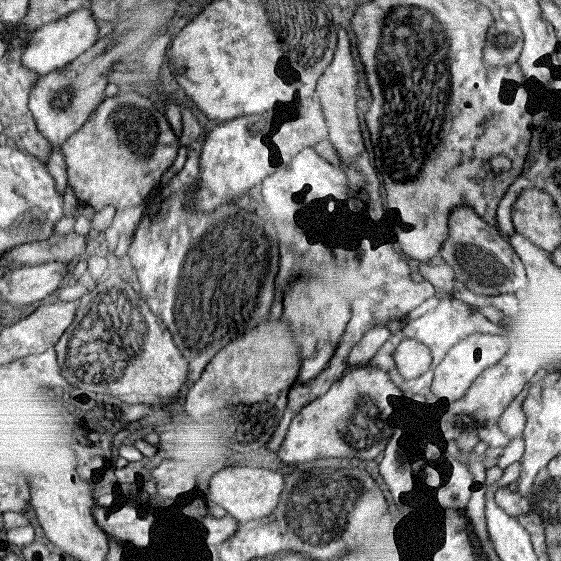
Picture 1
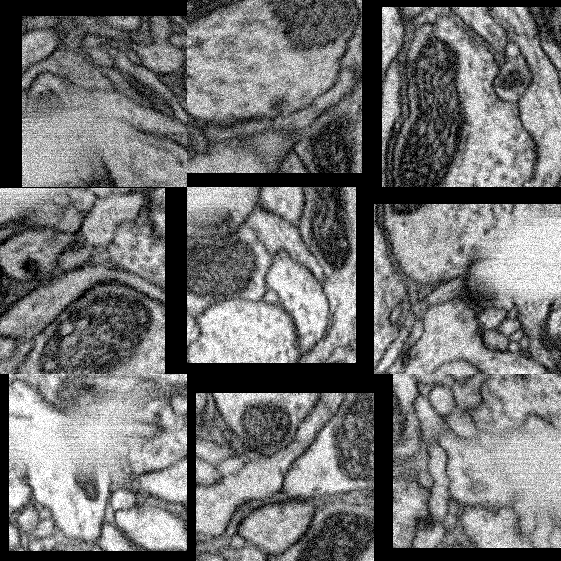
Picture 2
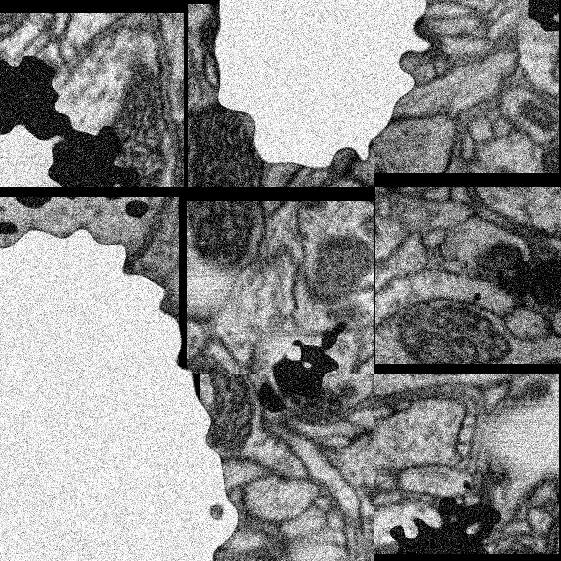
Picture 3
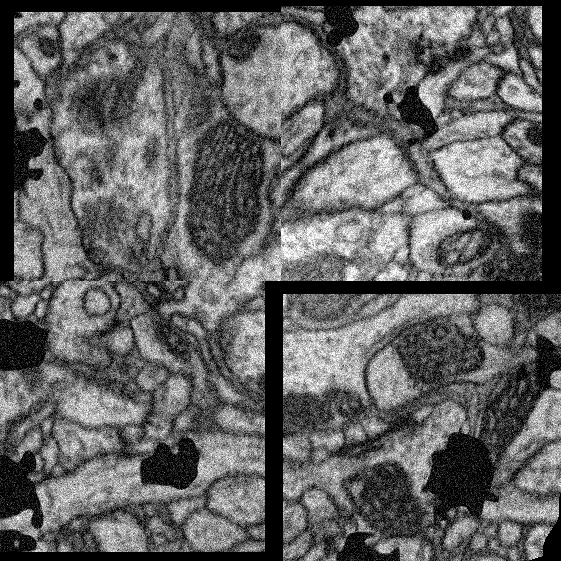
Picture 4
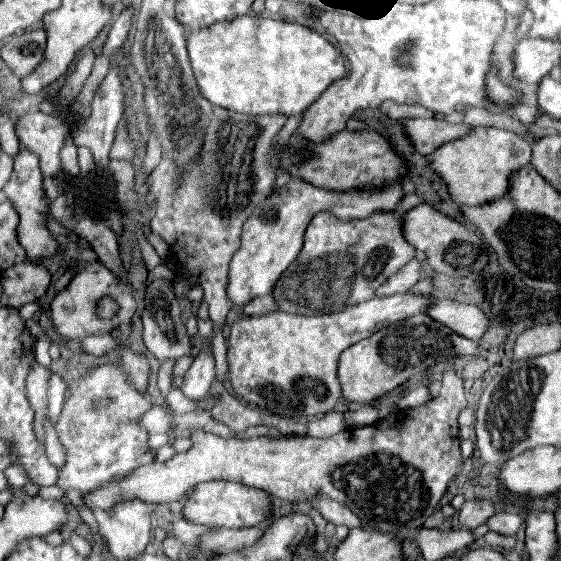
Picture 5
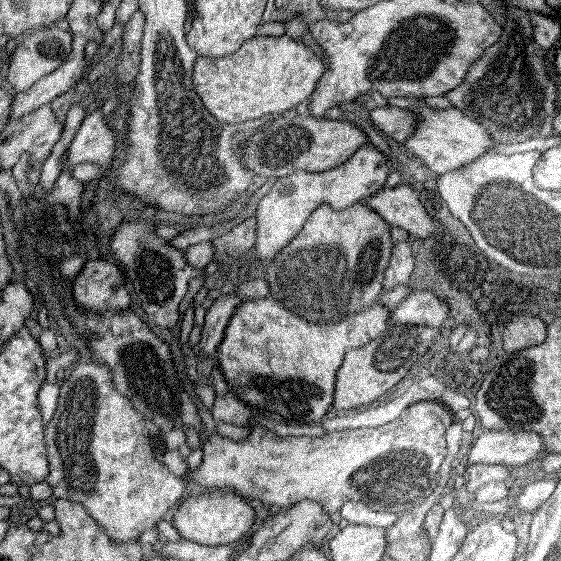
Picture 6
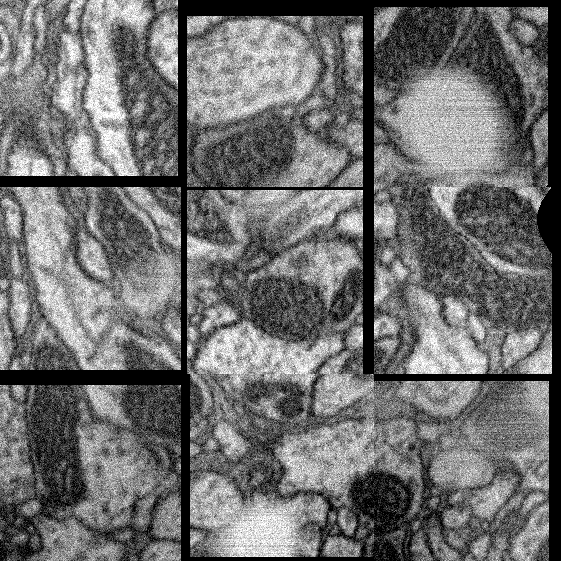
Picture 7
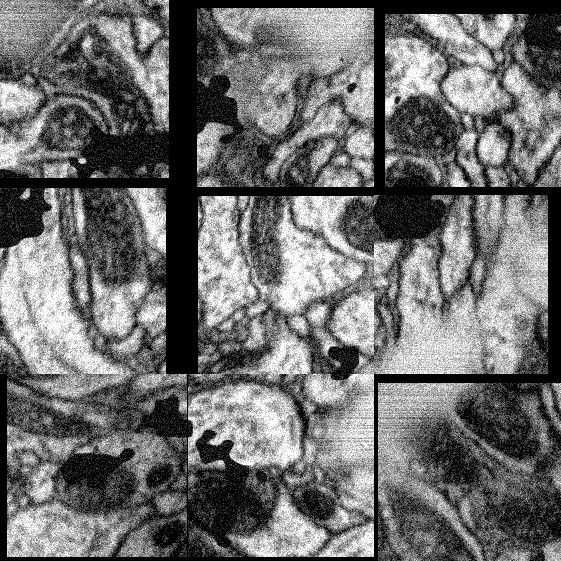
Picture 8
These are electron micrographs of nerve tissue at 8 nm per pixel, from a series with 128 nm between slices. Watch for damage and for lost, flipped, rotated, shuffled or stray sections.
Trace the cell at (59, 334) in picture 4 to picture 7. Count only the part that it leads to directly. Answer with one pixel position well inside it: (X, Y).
(92, 257)

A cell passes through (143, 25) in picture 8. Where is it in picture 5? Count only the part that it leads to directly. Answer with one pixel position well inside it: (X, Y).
(513, 3)

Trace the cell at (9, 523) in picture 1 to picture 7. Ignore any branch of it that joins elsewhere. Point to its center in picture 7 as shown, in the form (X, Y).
(454, 516)

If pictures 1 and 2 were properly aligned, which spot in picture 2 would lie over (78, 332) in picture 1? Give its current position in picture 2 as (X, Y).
(62, 313)

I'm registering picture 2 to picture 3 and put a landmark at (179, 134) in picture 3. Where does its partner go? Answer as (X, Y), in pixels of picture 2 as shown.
(399, 137)

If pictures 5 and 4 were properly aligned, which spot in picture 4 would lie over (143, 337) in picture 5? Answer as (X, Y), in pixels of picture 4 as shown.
(129, 327)

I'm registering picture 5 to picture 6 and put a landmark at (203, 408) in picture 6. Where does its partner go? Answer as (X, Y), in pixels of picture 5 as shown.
(197, 413)

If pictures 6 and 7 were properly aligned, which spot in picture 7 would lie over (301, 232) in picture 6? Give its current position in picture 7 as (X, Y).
(283, 260)

